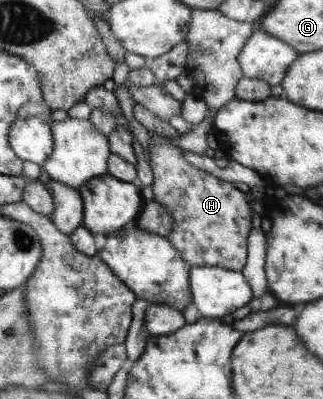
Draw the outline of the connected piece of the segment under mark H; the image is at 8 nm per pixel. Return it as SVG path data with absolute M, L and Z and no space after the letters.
M150 132L149 136L152 201L163 206L173 218L170 234L166 236L168 242L180 253L188 269L194 266L218 266L241 272L247 259L247 234L251 229L252 212L265 217L267 198L255 203L249 194L240 192L232 183L188 166L182 156L183 151L172 146L168 142L170 138L154 132Z

